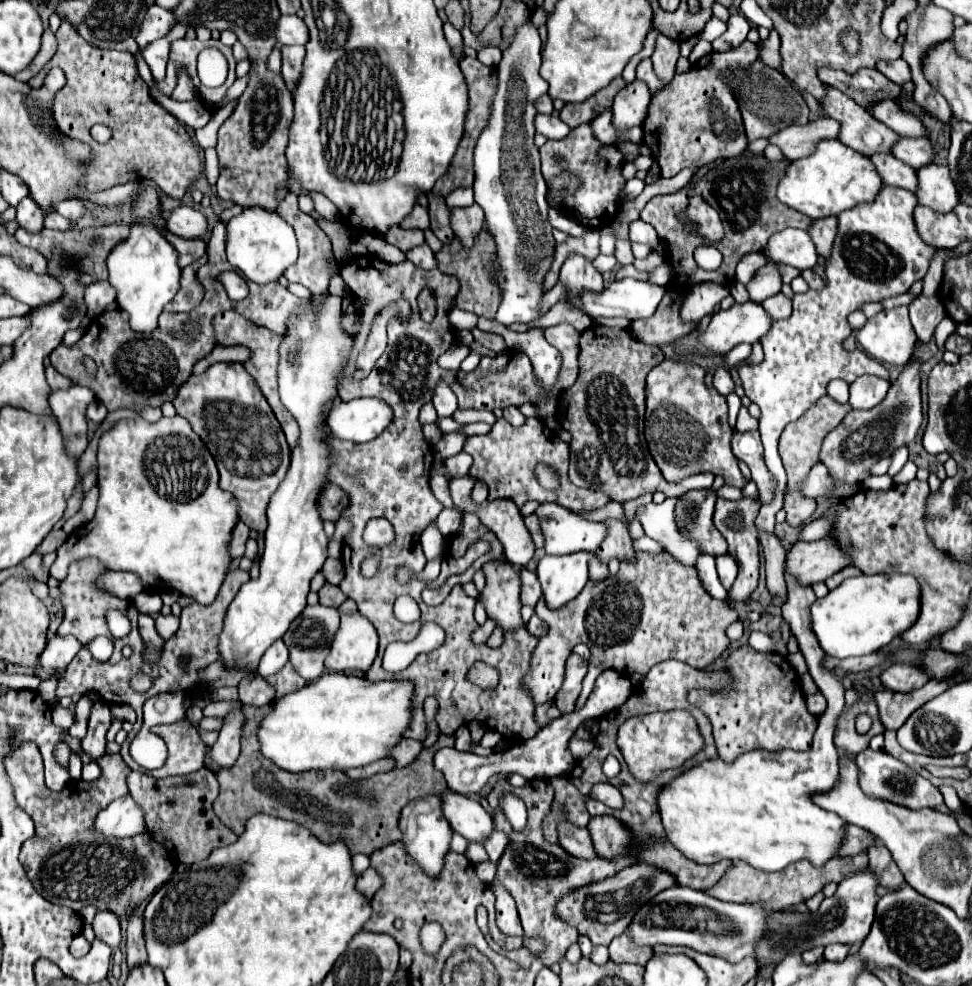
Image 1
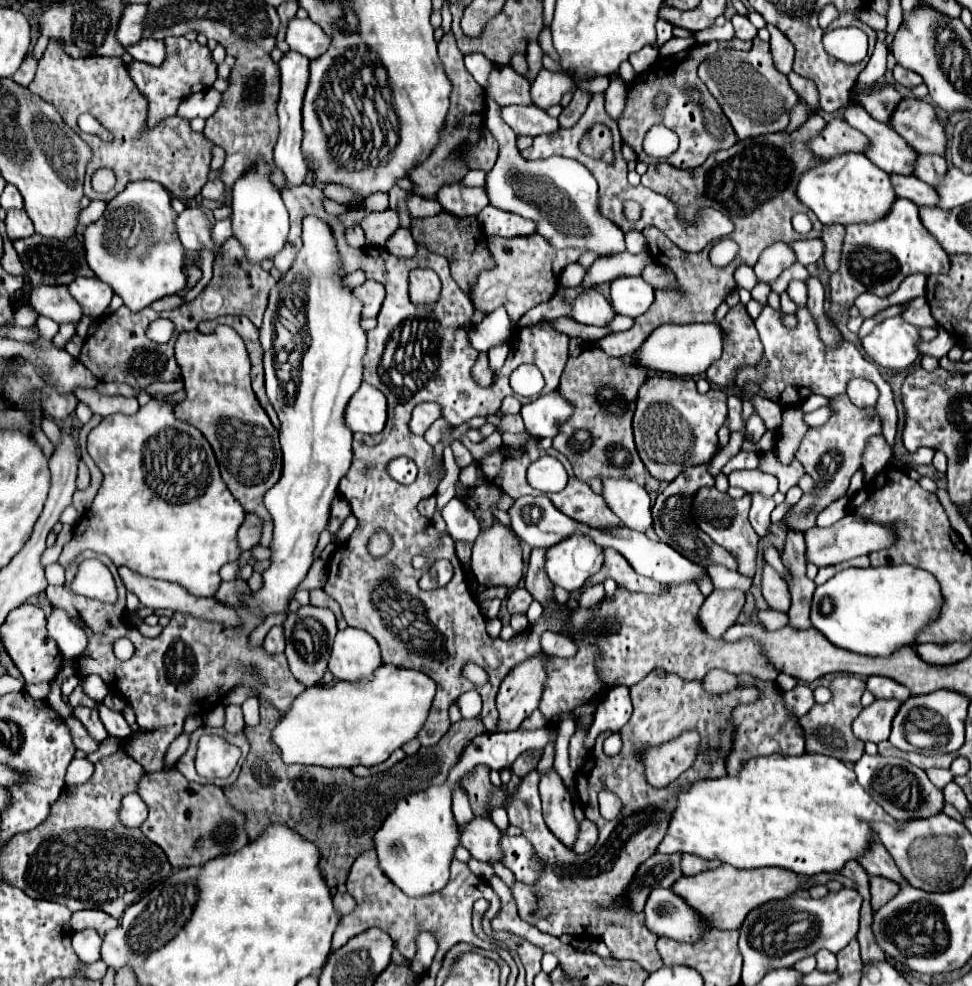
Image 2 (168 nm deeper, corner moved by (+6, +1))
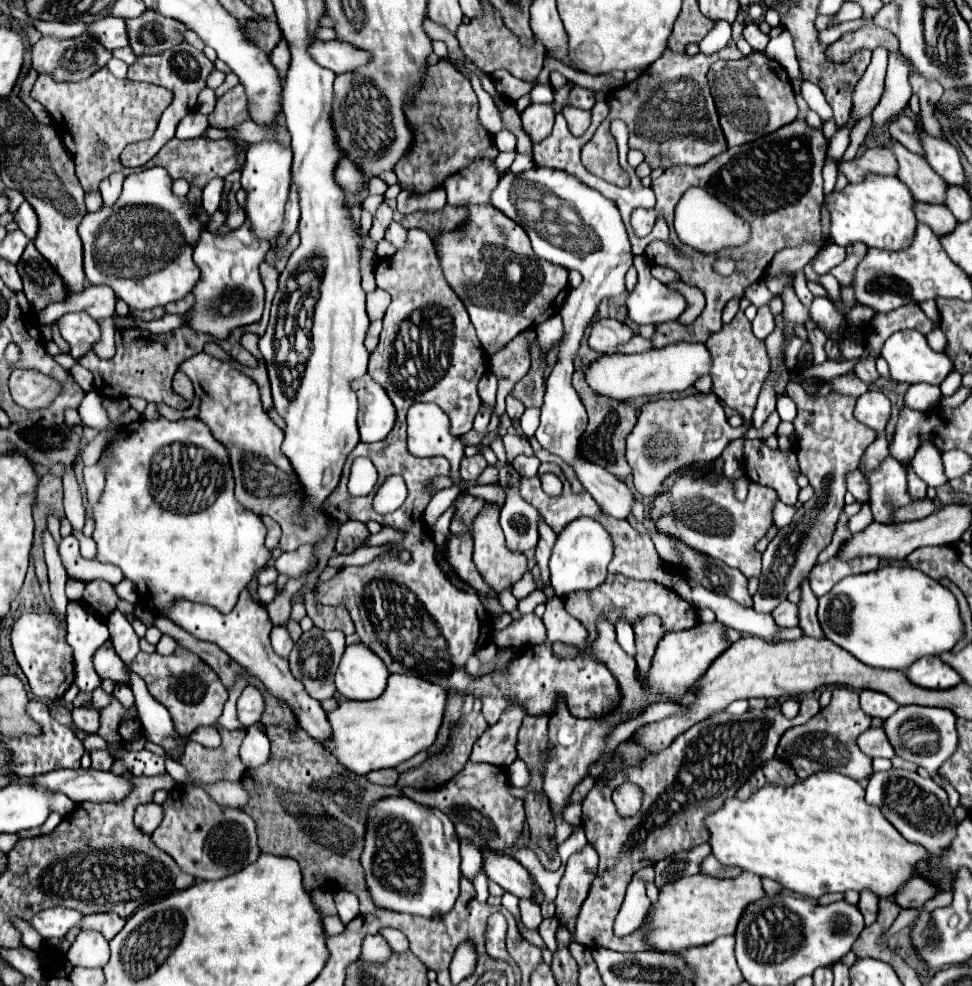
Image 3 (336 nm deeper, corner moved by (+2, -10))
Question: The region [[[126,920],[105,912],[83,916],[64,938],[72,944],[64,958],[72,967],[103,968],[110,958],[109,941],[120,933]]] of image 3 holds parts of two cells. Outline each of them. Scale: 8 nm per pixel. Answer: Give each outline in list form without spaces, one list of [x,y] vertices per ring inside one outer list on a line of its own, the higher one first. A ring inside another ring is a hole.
[[[112,912],[83,916],[77,926],[69,929],[64,938],[72,944],[76,940],[76,936],[79,936],[83,930],[96,930],[100,932],[100,935],[104,936],[106,941],[110,941],[120,933],[125,924],[126,920]]]
[[[83,930],[64,958],[72,967],[103,968],[110,958],[109,941],[96,930]]]

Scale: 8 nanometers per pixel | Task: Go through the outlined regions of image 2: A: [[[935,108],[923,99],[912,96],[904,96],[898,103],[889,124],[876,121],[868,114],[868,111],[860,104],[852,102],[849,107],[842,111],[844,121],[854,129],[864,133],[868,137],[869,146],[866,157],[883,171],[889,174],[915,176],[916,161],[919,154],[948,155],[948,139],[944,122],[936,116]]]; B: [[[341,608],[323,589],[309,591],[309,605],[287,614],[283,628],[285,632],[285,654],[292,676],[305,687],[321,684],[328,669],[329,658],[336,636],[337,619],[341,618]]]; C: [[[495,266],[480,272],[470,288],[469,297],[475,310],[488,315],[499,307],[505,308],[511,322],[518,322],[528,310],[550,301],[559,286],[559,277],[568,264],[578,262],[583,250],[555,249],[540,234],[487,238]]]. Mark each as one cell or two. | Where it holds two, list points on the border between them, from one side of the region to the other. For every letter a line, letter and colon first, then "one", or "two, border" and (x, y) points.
A: two, border (888, 125), (904, 139), (919, 153)
B: two, border (309, 604), (329, 608), (338, 618)
C: one

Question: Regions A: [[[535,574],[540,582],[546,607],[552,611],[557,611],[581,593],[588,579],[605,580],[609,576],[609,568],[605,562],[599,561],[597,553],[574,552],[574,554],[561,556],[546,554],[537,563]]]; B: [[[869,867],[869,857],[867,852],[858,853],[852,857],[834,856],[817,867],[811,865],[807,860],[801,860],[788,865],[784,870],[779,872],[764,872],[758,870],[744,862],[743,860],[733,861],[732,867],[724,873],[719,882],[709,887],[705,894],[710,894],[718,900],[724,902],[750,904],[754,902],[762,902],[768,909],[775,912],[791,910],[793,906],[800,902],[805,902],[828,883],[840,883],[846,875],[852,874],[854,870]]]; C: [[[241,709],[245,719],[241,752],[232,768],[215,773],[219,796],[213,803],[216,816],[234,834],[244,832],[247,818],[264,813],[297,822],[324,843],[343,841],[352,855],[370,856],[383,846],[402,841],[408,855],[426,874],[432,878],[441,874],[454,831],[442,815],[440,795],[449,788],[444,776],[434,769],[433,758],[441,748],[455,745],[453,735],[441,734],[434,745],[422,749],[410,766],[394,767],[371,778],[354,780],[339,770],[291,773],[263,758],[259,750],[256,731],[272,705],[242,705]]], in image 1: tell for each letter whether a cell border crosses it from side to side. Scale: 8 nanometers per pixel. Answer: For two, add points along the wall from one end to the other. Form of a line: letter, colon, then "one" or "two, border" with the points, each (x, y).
A: two, border (593, 553), (588, 560), (589, 578)
B: one
C: two, border (439, 795), (418, 797), (401, 810), (398, 826), (402, 840)

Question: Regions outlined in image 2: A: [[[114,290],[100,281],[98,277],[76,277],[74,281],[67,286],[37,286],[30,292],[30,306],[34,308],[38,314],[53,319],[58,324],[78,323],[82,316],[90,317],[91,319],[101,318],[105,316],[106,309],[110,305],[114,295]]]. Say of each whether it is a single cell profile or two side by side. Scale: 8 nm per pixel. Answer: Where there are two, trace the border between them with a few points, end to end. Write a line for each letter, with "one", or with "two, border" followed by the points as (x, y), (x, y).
A: two, border (67, 286), (67, 291), (80, 305), (83, 315)

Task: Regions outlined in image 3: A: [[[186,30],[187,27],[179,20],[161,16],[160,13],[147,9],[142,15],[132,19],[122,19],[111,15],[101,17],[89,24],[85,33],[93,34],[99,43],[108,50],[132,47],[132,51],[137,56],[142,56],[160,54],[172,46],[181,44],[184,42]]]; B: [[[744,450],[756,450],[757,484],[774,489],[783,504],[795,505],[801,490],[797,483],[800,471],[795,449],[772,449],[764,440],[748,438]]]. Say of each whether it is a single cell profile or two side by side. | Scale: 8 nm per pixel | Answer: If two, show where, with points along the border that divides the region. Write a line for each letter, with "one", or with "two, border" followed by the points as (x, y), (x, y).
A: two, border (125, 19), (128, 33), (130, 46)
B: one

